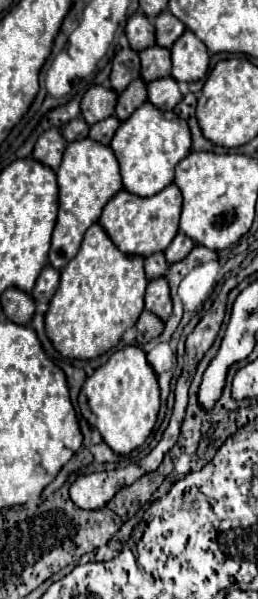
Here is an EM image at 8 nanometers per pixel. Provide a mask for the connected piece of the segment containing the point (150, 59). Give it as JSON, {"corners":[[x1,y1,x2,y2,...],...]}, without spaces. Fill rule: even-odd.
{"corners":[[159,45,143,49,141,53,141,77,143,81,153,81,171,75,171,51]]}

